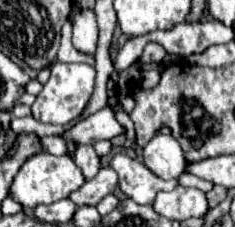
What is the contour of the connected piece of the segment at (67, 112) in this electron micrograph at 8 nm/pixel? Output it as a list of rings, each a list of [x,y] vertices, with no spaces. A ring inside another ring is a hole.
[[[54,62],[50,70],[52,70],[50,80],[44,84],[42,92],[36,96],[36,102],[32,104],[32,116],[38,122],[68,124],[72,118],[80,116],[84,106],[88,104],[94,90],[96,70],[94,66],[88,66],[88,64],[64,64],[64,62]]]

